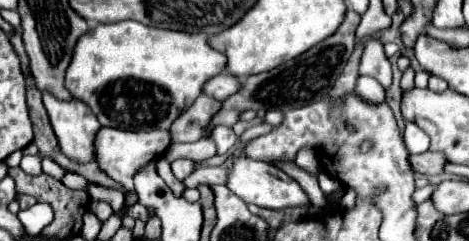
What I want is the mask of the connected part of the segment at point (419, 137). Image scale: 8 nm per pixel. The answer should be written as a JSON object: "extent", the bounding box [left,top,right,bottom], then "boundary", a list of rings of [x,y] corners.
{"extent":[403,123,429,155],"boundary":[[[407,123],[405,125],[403,139],[405,139],[405,147],[407,147],[407,151],[411,155],[425,153],[429,149],[429,137],[427,137],[427,133],[423,133],[423,129],[419,129],[415,123]]]}

